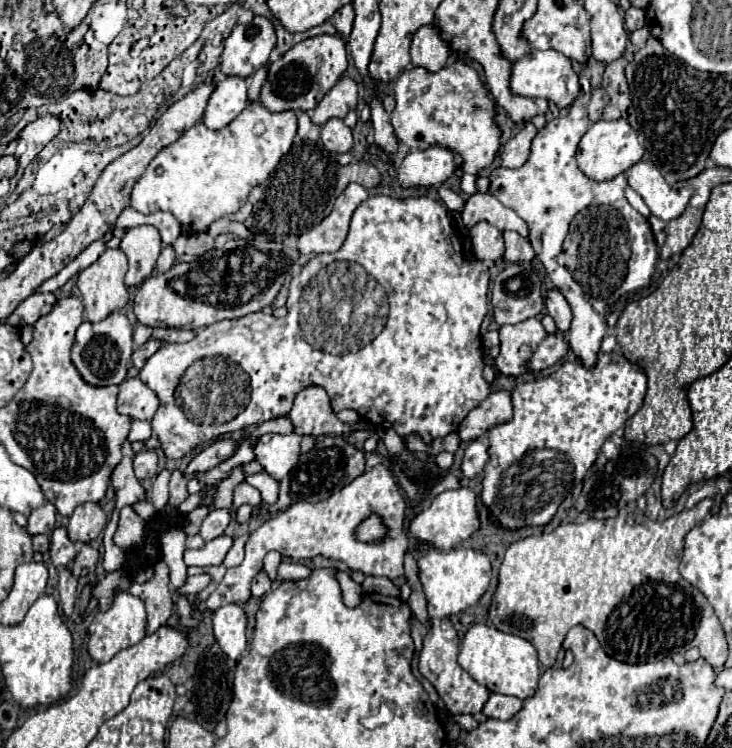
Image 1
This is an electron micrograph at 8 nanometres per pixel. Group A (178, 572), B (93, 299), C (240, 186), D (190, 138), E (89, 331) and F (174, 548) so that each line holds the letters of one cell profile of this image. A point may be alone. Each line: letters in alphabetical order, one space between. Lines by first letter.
A F
B
C D
E

